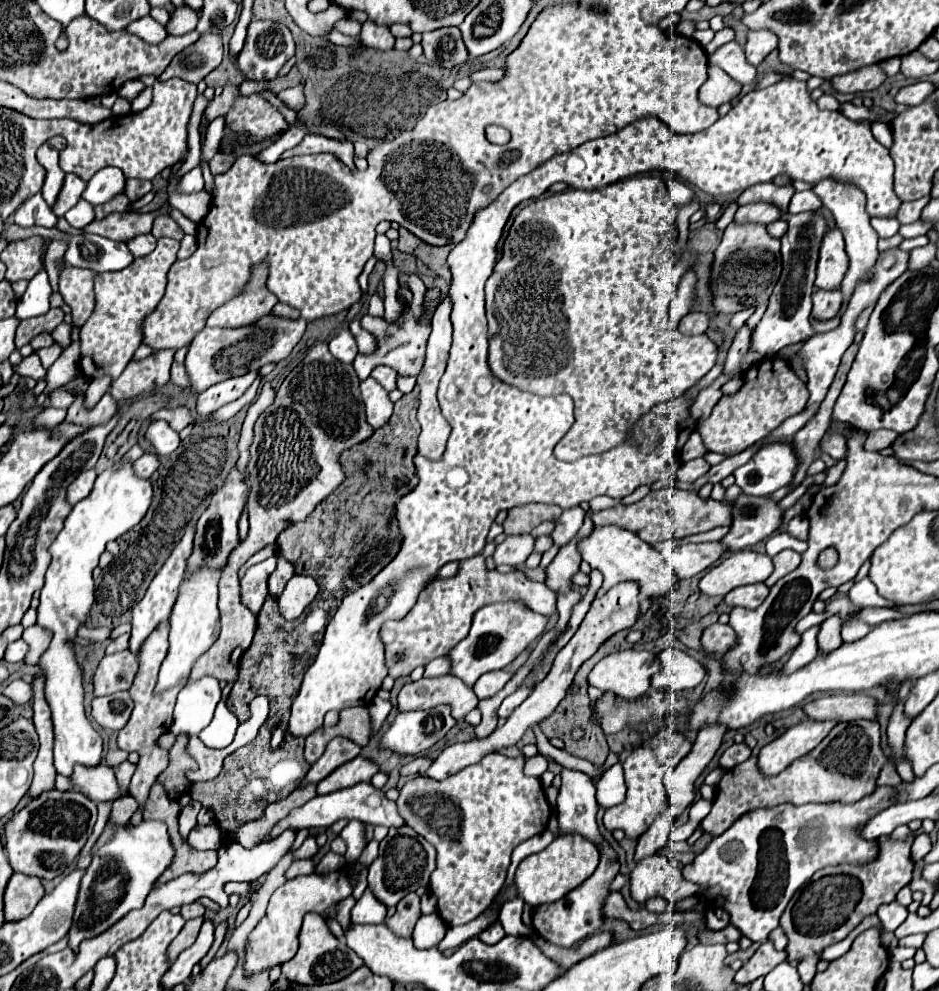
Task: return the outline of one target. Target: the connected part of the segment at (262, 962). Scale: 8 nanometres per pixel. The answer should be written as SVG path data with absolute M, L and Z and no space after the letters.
M345 869L333 871L329 875L301 875L295 879L289 879L285 885L281 885L269 901L267 907L267 917L259 921L259 925L253 929L249 935L249 945L247 945L247 957L245 957L245 971L247 975L259 973L263 969L271 969L273 965L281 965L289 961L299 947L297 935L303 923L305 913L317 911L323 917L335 915L333 905L345 897L351 895L351 881Z

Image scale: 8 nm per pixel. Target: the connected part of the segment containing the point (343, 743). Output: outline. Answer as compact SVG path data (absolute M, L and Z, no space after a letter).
M335 737L333 741L329 741L323 757L311 765L311 769L307 771L307 775L303 777L303 781L299 783L299 787L311 785L311 783L319 783L323 777L327 777L333 769L337 769L339 765L351 761L353 757L357 757L361 753L361 747L357 743L353 743L347 737Z

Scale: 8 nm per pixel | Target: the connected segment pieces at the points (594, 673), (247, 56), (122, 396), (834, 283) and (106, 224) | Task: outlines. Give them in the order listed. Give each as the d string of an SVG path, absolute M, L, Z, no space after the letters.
M625 649L603 657L589 673L589 683L601 691L613 691L625 699L635 699L649 689L651 675L659 669L651 651Z
M251 21L247 27L247 39L243 51L239 53L239 69L247 79L271 81L277 79L281 67L295 55L295 41L291 31L275 21Z
M159 349L153 355L131 361L121 377L113 381L109 393L119 403L127 403L143 393L151 393L161 389L169 381L169 369L173 365L173 349Z
M829 227L823 241L821 241L815 285L819 289L839 287L847 265L849 265L849 259L847 259L847 253L845 253L843 233L841 233L839 227Z
M163 205L159 207L157 211L151 211L151 213L137 213L137 211L125 211L125 213L109 213L107 217L103 217L101 221L93 221L89 223L87 227L83 227L83 231L89 231L89 233L97 233L97 235L103 235L103 237L109 237L113 241L127 241L135 235L141 235L141 233L151 233L151 227L153 227L153 221L159 217L159 215L169 215L169 209L171 205Z

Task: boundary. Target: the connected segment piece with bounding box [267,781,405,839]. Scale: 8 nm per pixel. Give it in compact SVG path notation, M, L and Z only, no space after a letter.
M363 781L363 783L357 783L353 787L347 787L347 789L341 789L341 791L333 791L329 795L317 795L317 797L313 797L301 809L295 809L285 821L281 821L267 839L277 837L281 831L285 831L289 827L293 827L297 831L309 829L309 827L329 827L331 823L335 823L339 819L361 819L361 821L365 821L369 825L385 825L385 827L403 825L405 823L403 817L397 813L395 801L389 801L385 797L383 789L377 789L371 783Z

